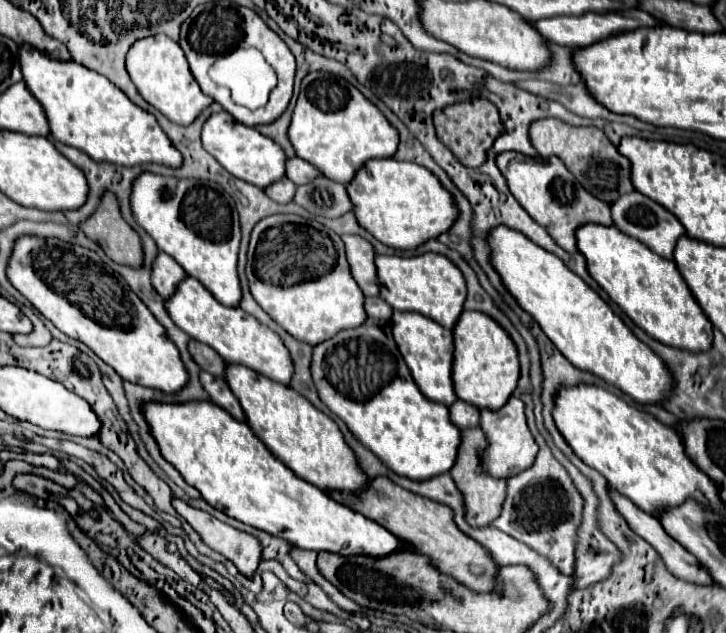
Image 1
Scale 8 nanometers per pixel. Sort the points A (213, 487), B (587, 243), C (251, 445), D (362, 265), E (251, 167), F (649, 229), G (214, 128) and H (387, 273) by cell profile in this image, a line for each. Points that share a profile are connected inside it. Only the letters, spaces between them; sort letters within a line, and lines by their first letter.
A C
B
D
E G
F
H

